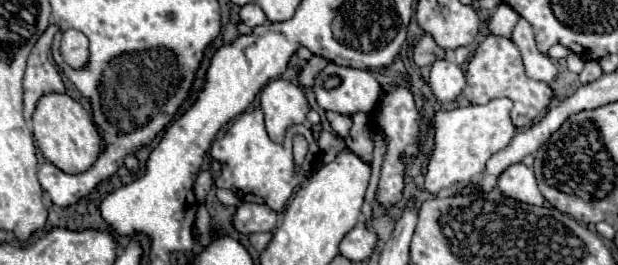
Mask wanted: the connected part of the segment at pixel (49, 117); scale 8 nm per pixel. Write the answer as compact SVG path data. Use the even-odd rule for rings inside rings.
M66 94L42 96L36 106L32 124L34 124L34 142L40 148L42 156L66 174L86 172L102 152L102 140L96 132L90 114Z

